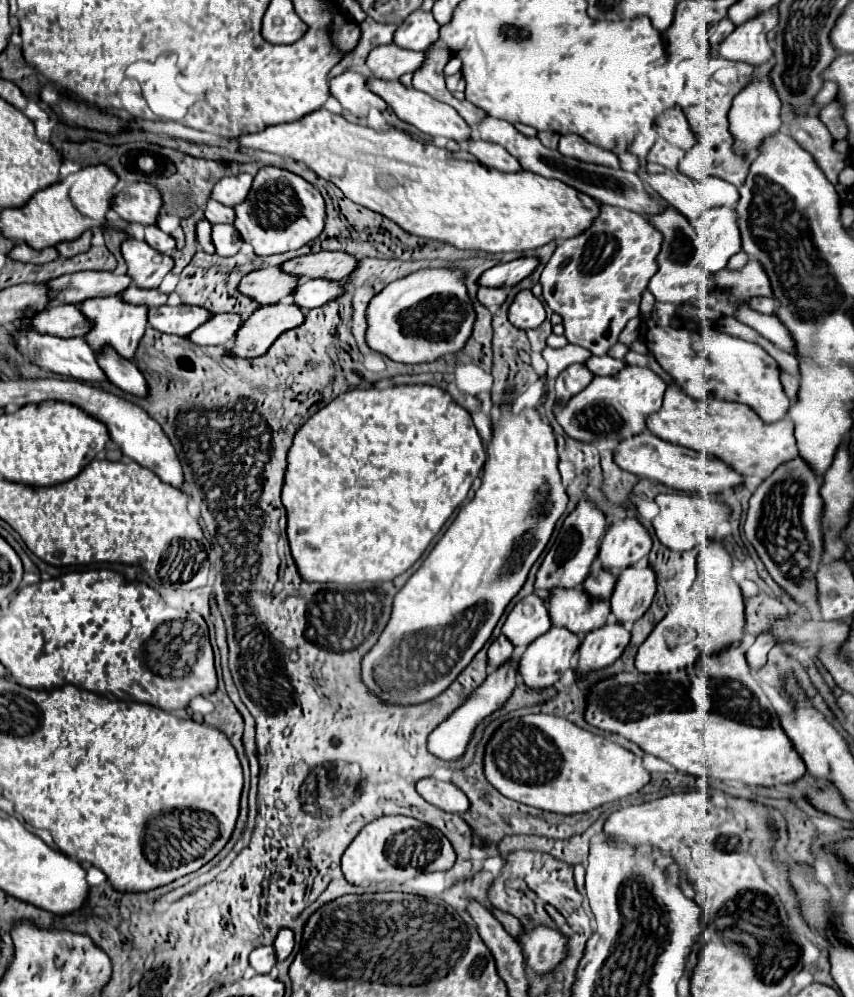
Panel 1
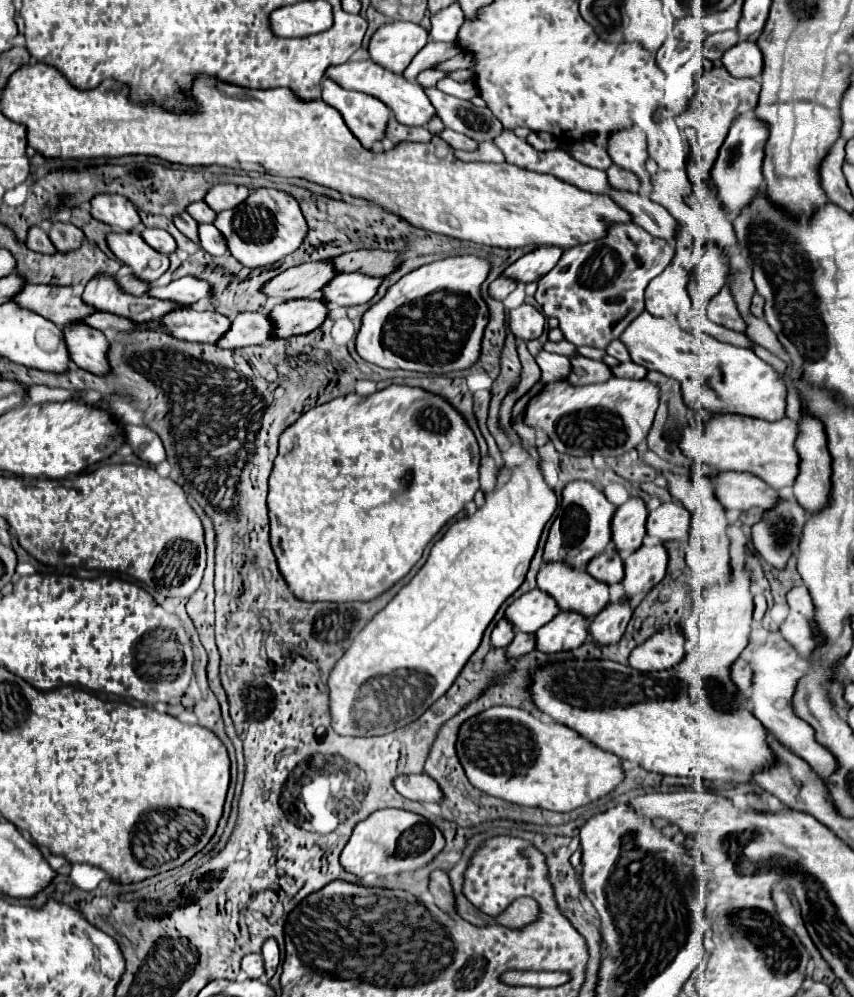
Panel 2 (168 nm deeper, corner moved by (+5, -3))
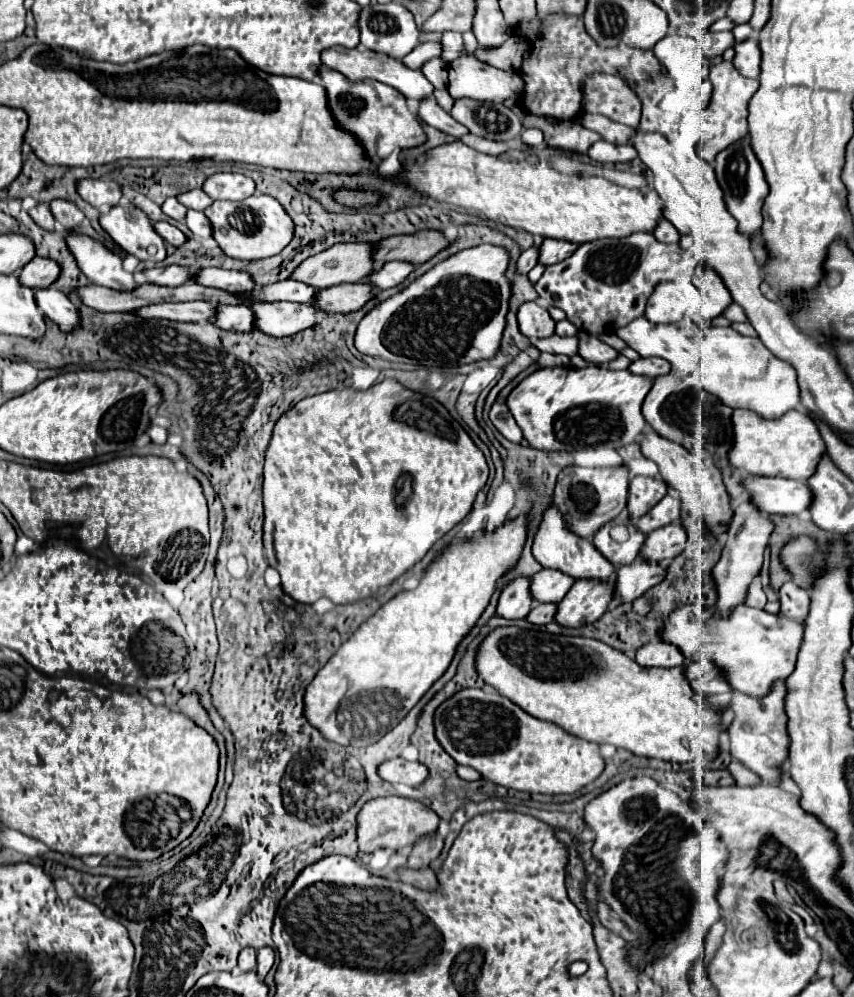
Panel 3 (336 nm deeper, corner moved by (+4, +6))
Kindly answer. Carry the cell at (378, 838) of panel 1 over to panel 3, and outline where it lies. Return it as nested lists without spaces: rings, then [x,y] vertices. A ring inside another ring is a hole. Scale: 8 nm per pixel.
[[[381,797],[381,799],[373,799],[373,801],[365,803],[357,821],[359,821],[357,845],[361,851],[371,853],[379,847],[389,847],[389,849],[397,851],[399,847],[413,845],[413,843],[417,843],[417,839],[421,839],[421,835],[431,835],[433,831],[437,831],[441,819],[425,803],[403,799],[403,797]]]

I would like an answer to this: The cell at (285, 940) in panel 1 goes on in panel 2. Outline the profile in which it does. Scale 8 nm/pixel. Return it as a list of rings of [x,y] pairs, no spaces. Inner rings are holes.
[[[268,938],[262,946],[262,956],[264,956],[264,968],[266,968],[266,974],[272,978],[276,968],[278,968],[278,962],[280,962],[280,948],[278,948],[278,942],[274,938]]]

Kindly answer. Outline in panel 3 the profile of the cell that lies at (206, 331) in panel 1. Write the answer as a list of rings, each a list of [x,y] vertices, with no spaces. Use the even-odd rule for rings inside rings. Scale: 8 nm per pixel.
[[[277,301],[277,303],[257,303],[253,305],[257,311],[257,329],[265,331],[273,337],[295,335],[303,329],[317,325],[321,309],[313,303],[291,303],[291,301]]]

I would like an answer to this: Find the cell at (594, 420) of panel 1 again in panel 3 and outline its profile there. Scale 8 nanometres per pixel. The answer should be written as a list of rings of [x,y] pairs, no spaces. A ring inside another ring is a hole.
[[[551,367],[537,369],[527,375],[507,397],[507,407],[515,417],[517,425],[523,431],[523,439],[529,441],[531,447],[541,451],[577,451],[595,443],[609,443],[613,449],[625,447],[641,435],[645,427],[645,419],[641,415],[641,403],[649,393],[651,381],[641,379],[641,375],[633,375],[629,371],[609,371],[599,367],[587,369],[571,369],[571,367]]]

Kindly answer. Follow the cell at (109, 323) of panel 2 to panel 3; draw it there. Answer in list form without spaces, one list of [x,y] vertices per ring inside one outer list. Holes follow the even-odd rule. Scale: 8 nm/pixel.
[[[191,301],[191,303],[161,303],[153,307],[143,307],[137,315],[145,317],[163,317],[171,321],[213,321],[217,315],[217,307],[205,301]]]

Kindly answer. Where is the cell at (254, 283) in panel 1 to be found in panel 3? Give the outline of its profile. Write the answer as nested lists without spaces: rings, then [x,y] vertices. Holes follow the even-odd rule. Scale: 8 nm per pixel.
[[[337,243],[309,259],[305,259],[297,271],[291,275],[295,281],[303,281],[307,285],[313,285],[315,289],[327,289],[341,283],[357,283],[365,281],[375,271],[375,259],[373,259],[373,243]]]

